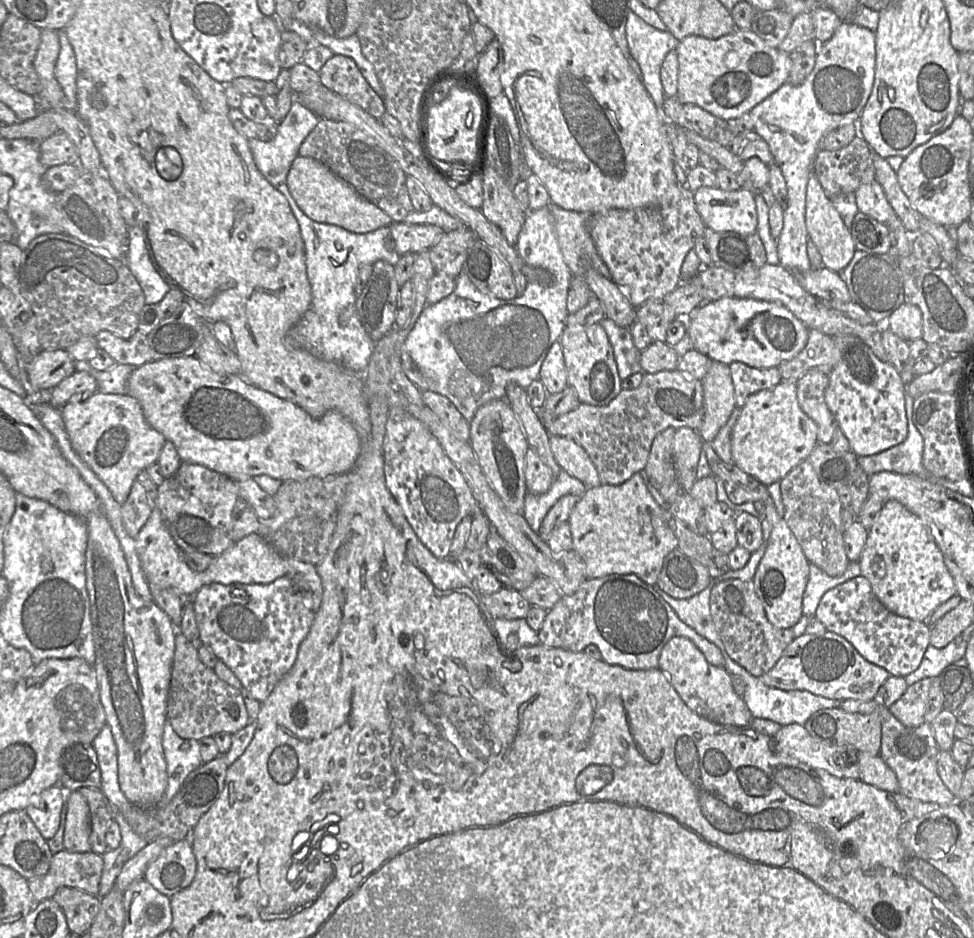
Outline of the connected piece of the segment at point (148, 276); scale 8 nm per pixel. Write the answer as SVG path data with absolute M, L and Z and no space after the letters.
M128 227L128 235L129 244L125 262L143 290L145 303L158 303L171 287L150 256L144 227Z

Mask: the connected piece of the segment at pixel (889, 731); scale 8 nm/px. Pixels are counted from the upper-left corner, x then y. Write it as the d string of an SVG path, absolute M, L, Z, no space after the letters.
M874 699L871 701L841 700L839 707L849 713L878 715L881 721L880 756L895 772L899 792L912 799L940 805L949 805L957 801L938 773L937 763L940 749L931 723L925 722L918 727L907 727L891 713L889 708L878 704Z

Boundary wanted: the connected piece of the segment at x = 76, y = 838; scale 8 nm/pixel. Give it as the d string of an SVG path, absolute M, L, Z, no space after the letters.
M79 791L67 792L67 816L63 836L65 850L71 852L91 851L90 810L86 799Z

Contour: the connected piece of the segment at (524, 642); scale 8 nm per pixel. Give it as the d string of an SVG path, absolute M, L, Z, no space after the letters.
M495 618L493 623L497 638L506 650L514 651L541 643L537 632L527 624L524 618L514 620Z

